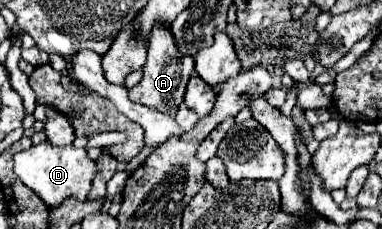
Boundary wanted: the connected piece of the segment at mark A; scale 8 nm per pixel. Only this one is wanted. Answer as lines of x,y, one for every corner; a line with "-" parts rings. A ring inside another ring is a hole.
165,23
153,25
153,29
149,33
149,47
147,49
149,49
147,63
141,69
143,77
133,89
129,89
129,99
135,103
141,103
141,105
153,105
155,109
161,109
163,113
175,115
179,105
183,103
185,87
187,87
187,81
193,73
195,61
193,61
193,57
179,53
173,31

